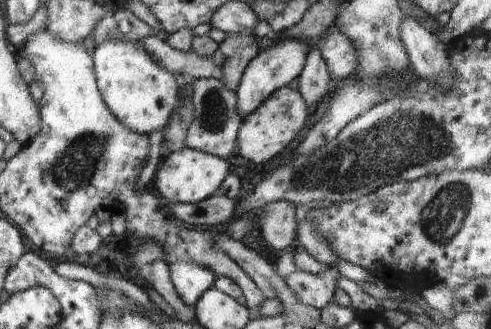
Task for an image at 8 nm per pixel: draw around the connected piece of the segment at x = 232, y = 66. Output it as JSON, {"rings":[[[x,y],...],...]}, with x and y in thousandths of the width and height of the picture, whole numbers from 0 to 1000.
{"rings":[[[515,100],[464,106],[462,119],[446,134],[446,152],[456,167],[448,252],[479,280],[509,185],[527,161],[525,112]]]}

